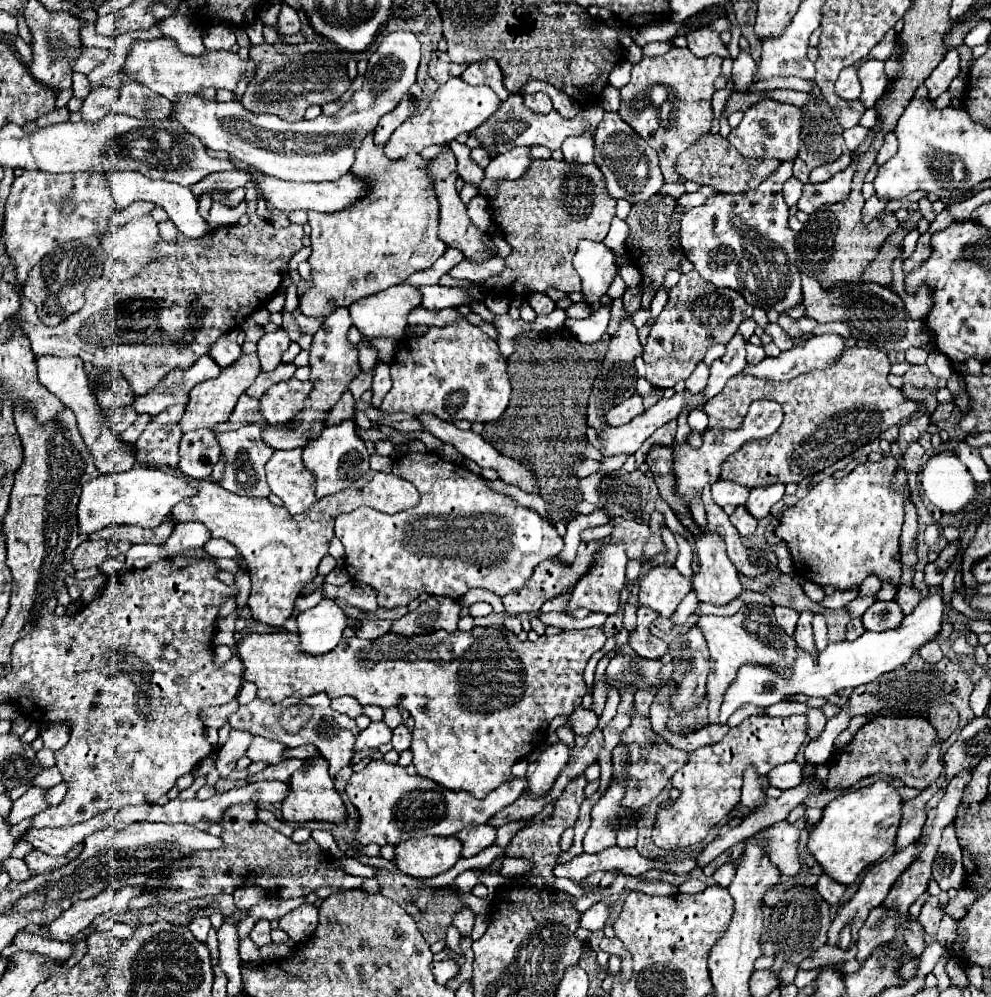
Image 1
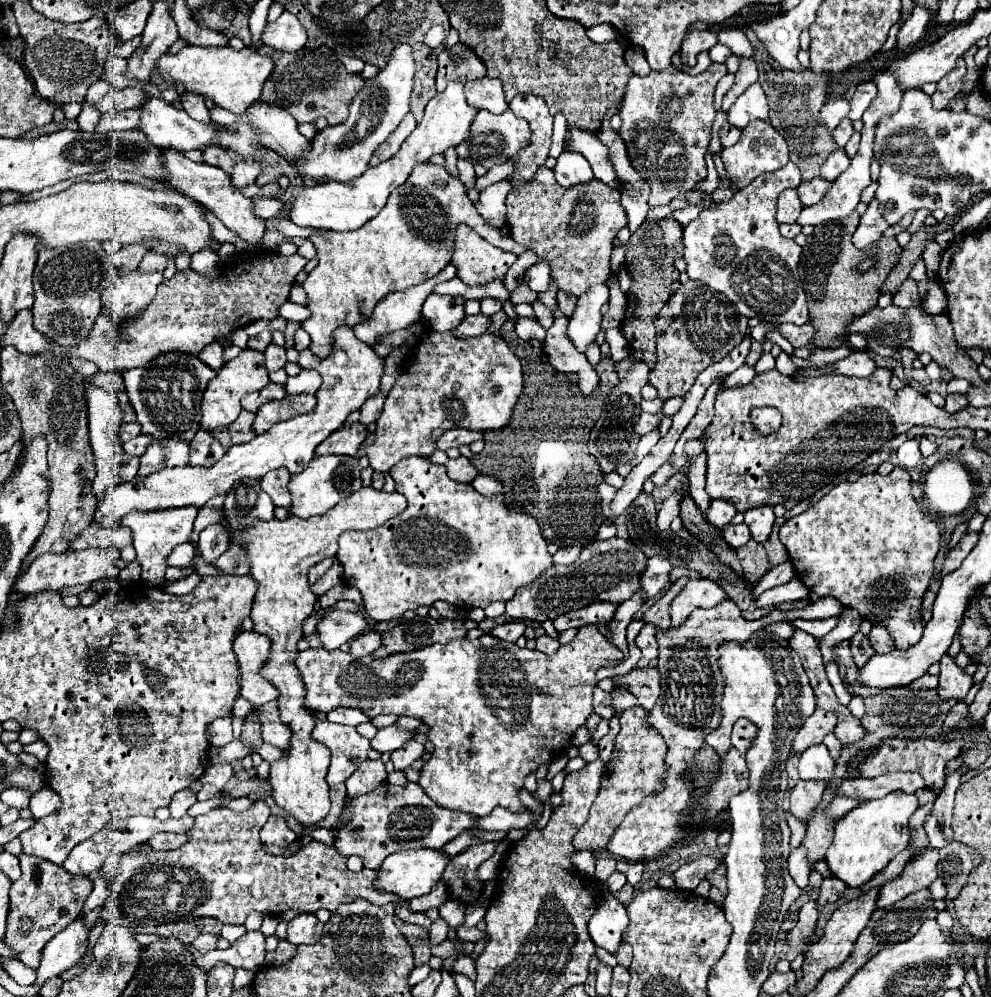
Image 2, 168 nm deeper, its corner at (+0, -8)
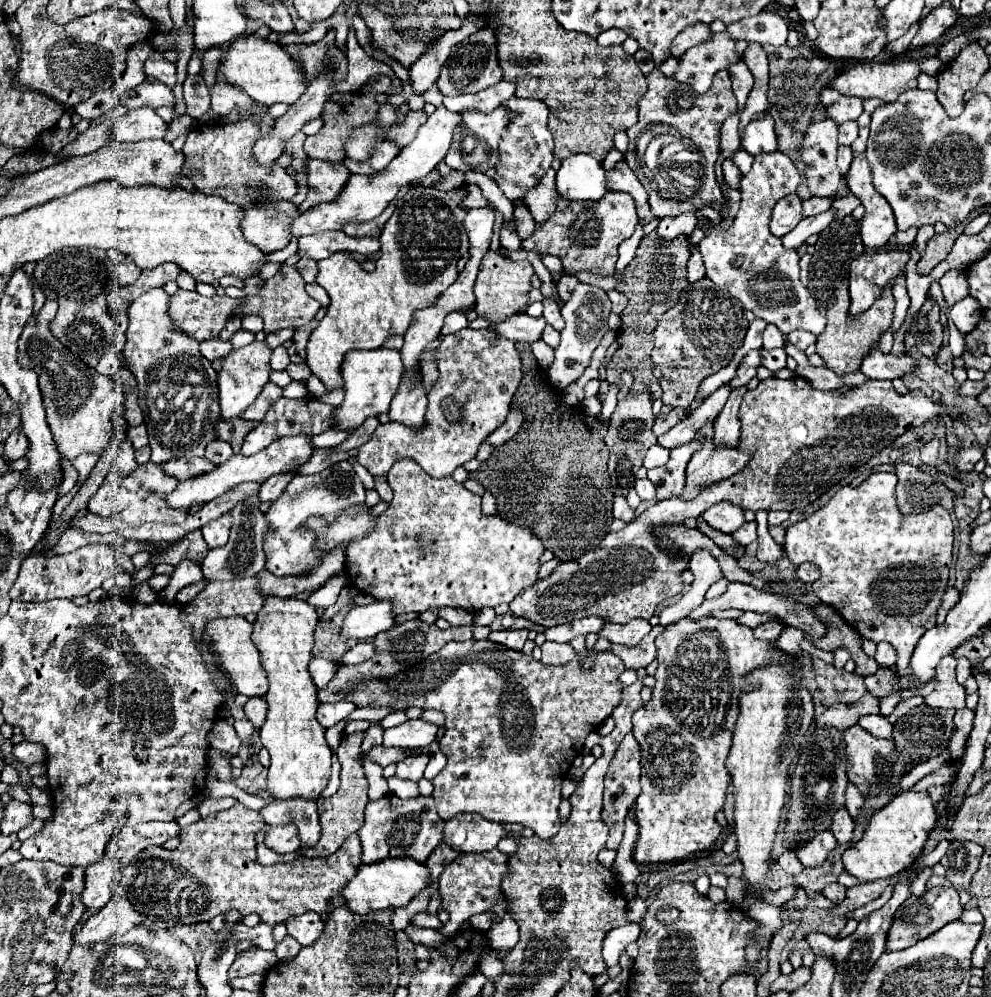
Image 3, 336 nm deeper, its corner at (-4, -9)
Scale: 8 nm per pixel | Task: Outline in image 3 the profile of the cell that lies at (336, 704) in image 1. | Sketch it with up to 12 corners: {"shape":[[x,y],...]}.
{"shape":[[347,701],[325,703],[317,721],[327,729],[347,719],[355,705]]}

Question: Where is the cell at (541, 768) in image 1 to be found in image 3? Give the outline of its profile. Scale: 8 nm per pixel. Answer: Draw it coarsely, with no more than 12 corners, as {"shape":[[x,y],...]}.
{"shape":[[465,813],[447,821],[443,841],[463,853],[495,849],[505,823]]}

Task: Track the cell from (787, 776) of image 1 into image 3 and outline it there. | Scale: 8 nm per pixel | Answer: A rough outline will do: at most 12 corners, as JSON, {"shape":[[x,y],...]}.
{"shape":[[831,829],[813,833],[797,847],[805,867],[823,863],[837,845]]}

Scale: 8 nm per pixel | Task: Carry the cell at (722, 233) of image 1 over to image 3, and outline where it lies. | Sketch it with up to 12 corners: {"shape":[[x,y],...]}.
{"shape":[[761,153],[729,229],[711,225],[705,275],[781,333],[819,335],[799,249],[769,231],[801,173]]}

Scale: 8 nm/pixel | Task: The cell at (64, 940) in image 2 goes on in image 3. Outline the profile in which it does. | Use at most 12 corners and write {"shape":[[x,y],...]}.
{"shape":[[237,803],[121,867],[73,935],[89,947],[233,909],[277,925],[329,915],[361,867],[333,855],[265,867],[265,821]]}

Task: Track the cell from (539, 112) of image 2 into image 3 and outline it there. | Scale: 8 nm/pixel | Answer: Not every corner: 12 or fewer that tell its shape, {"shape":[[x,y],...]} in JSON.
{"shape":[[513,97],[495,183],[515,203],[554,160],[549,111]]}

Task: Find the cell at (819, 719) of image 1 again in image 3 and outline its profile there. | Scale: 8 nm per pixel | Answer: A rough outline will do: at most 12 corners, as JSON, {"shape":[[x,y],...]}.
{"shape":[[847,807],[831,815],[831,831],[839,843],[853,837],[853,819]]}

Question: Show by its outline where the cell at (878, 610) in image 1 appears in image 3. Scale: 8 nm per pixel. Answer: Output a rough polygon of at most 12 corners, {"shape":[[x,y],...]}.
{"shape":[[877,643],[875,659],[883,667],[897,661],[889,643]]}

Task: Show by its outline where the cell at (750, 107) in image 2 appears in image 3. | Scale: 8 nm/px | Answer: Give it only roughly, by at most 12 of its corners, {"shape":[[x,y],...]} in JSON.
{"shape":[[769,111],[741,131],[741,147],[751,153],[777,151]]}

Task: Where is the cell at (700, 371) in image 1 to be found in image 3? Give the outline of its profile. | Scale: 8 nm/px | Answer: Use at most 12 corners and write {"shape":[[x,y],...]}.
{"shape":[[681,407],[657,415],[653,433],[657,437],[675,427],[687,411]]}

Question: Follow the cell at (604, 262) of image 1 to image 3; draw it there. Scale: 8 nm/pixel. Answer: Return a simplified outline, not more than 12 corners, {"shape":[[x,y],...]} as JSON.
{"shape":[[579,283],[547,371],[563,389],[581,377],[607,331],[611,301]]}

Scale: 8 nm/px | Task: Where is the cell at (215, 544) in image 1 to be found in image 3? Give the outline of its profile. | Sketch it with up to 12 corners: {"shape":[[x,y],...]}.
{"shape":[[229,515],[201,529],[209,549],[229,541]]}

